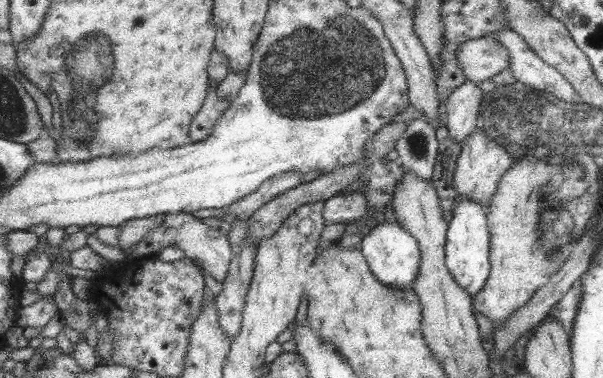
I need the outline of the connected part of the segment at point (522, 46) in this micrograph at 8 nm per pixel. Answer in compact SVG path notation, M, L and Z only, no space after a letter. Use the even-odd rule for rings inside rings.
M508 28L484 36L493 37L506 48L510 71L520 83L543 91L551 97L574 103L574 95L577 93L573 85L570 85L565 76L558 73L554 67L544 63L516 32Z

